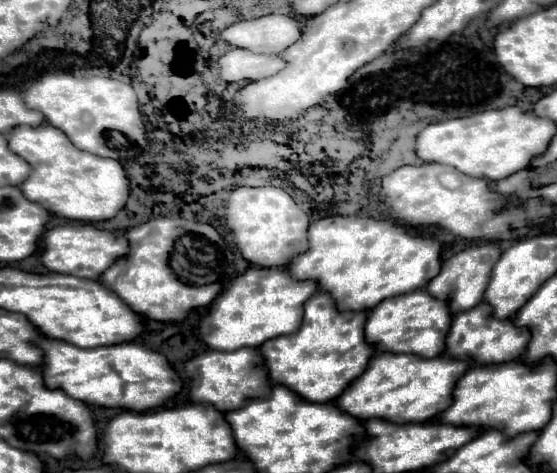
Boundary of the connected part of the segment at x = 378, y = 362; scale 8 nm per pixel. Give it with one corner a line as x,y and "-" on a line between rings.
391,352
375,354
365,372
335,398
335,406
363,422
369,418
381,418
393,424
429,422
451,404
455,382
467,368
469,362
453,360
445,354
431,360
419,360
419,356
391,356

